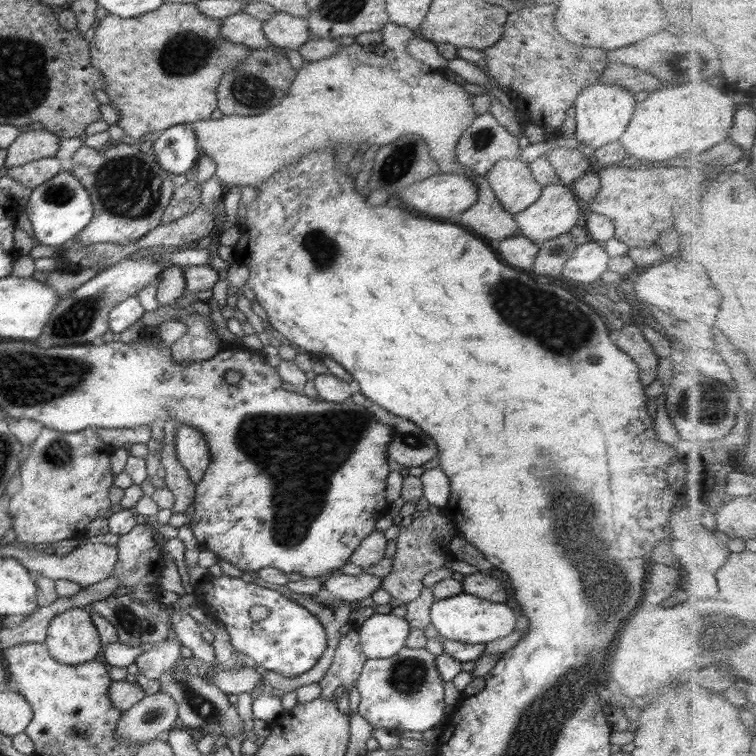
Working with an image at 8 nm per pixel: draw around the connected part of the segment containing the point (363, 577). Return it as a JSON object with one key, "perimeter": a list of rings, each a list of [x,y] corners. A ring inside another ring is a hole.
{"perimeter":[[[362,572],[359,575],[345,575],[327,578],[321,584],[320,592],[330,599],[343,600],[347,603],[367,599],[375,588],[381,587],[382,578]]]}

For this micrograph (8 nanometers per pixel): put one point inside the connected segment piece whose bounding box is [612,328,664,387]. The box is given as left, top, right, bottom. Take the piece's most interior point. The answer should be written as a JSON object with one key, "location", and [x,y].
{"location":[648,364]}

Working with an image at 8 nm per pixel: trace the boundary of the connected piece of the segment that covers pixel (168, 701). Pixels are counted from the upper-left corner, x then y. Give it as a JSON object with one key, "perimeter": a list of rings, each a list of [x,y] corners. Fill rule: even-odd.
{"perimeter":[[[146,694],[129,710],[120,713],[113,737],[127,745],[144,744],[161,737],[174,728],[177,708],[168,694]]]}

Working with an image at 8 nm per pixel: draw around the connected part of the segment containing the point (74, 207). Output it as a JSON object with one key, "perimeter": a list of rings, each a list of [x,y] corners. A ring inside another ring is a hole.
{"perimeter":[[[60,170],[53,178],[32,189],[24,211],[31,223],[33,239],[43,246],[68,245],[93,217],[93,206],[87,196],[87,190],[68,170]]]}

